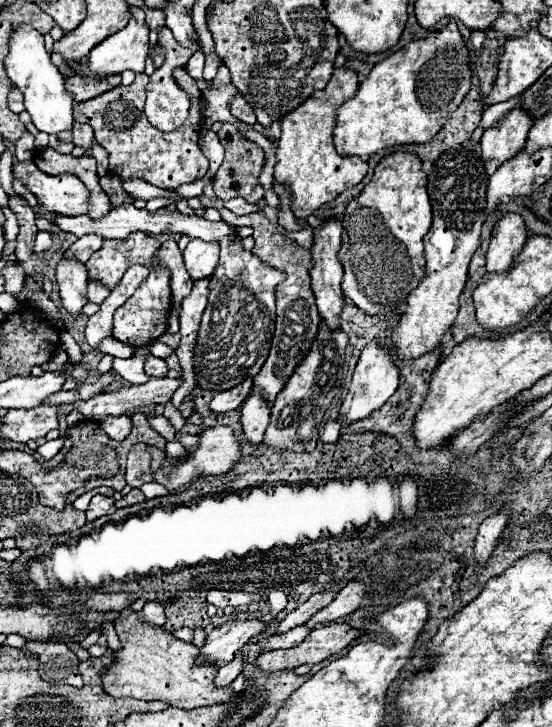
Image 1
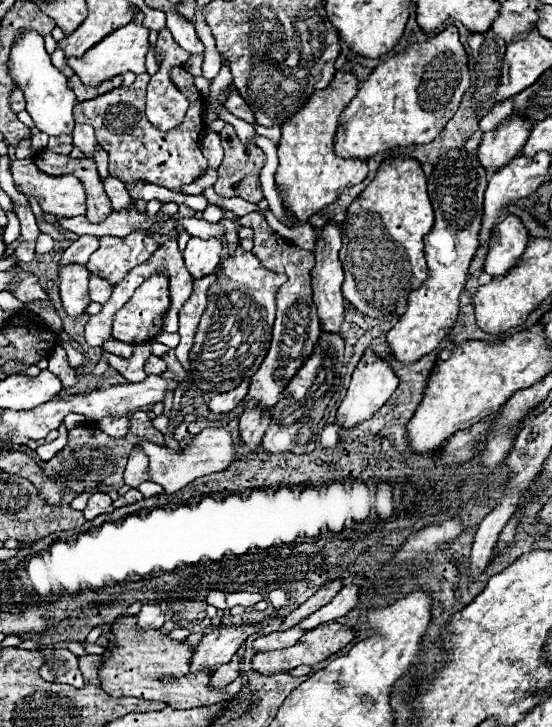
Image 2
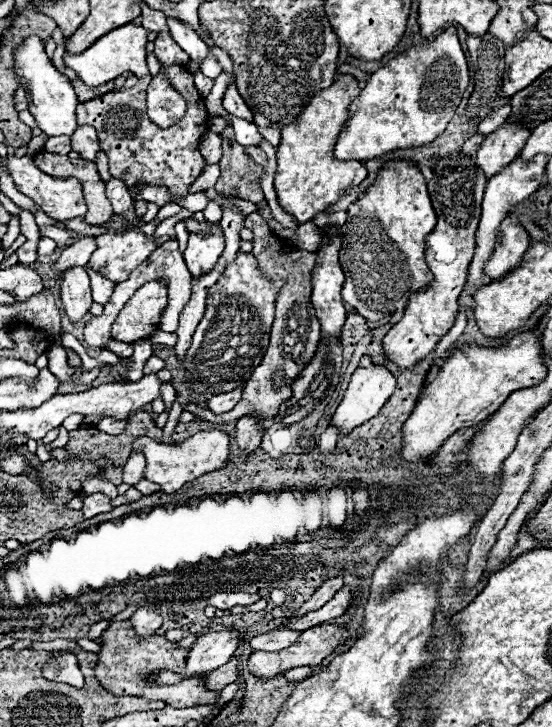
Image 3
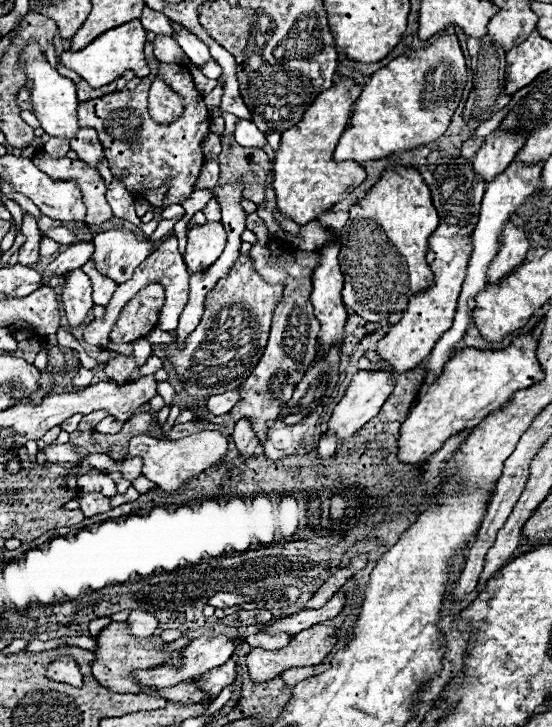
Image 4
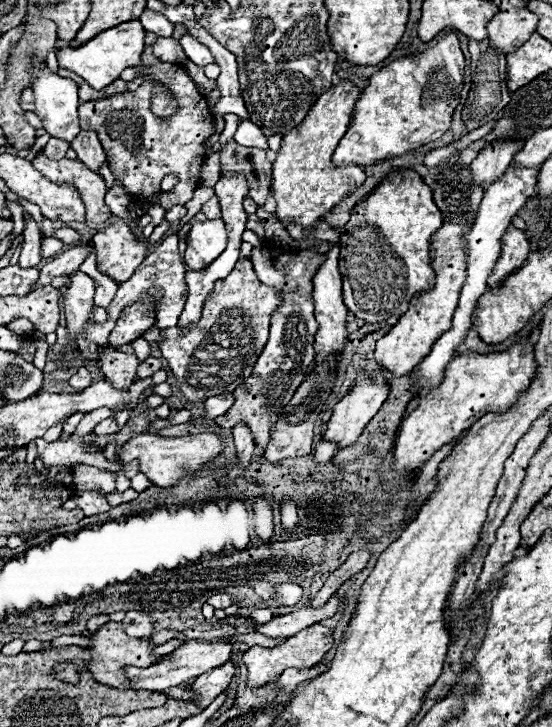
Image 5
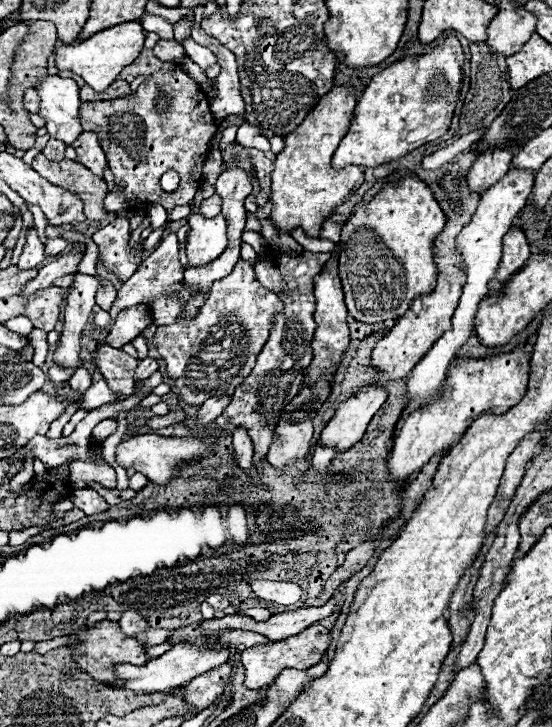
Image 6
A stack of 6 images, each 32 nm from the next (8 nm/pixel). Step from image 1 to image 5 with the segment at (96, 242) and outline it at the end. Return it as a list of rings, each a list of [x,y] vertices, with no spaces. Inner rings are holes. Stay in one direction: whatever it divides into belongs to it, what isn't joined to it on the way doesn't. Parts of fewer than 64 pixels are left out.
[[[78,244],[78,246],[72,246],[68,248],[66,252],[58,254],[52,262],[48,262],[42,270],[40,270],[40,280],[36,282],[36,288],[42,288],[42,286],[48,286],[52,282],[52,278],[56,276],[66,276],[66,274],[72,274],[80,268],[80,264],[88,258],[92,246],[90,244]]]

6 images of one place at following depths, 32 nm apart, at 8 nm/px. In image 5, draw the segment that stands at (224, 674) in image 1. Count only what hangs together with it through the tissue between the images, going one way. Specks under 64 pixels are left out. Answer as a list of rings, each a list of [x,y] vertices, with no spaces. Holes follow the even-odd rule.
[[[228,662],[224,666],[218,666],[210,672],[204,672],[202,676],[198,676],[194,680],[194,690],[200,694],[198,700],[194,700],[194,704],[206,708],[222,690],[226,690],[234,678],[236,670],[234,666],[228,666]]]

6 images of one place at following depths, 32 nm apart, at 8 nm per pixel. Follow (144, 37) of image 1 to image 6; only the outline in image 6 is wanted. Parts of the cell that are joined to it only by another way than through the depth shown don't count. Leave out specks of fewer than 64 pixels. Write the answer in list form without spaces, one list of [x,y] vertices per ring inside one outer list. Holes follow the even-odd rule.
[[[124,22],[106,30],[100,30],[96,36],[80,42],[80,44],[68,44],[56,48],[56,68],[58,70],[70,70],[86,80],[88,86],[92,86],[96,92],[102,92],[108,88],[118,74],[136,62],[144,48],[144,28],[140,22]]]

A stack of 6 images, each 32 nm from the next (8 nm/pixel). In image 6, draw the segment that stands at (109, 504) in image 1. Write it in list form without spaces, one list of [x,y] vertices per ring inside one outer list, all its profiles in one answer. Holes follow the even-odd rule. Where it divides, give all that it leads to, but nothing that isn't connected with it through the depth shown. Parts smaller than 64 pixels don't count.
[[[88,488],[86,490],[74,490],[70,500],[74,502],[76,508],[84,510],[86,516],[92,516],[92,514],[98,514],[98,512],[104,512],[104,510],[110,508],[108,502],[98,492],[88,490]]]

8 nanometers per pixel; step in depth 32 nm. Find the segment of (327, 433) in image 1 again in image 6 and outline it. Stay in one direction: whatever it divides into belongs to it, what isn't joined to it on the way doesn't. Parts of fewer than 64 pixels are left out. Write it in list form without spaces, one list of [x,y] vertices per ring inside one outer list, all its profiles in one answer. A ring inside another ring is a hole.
[[[316,444],[316,446],[314,446],[314,454],[312,454],[314,468],[316,468],[318,472],[322,472],[322,470],[332,462],[334,456],[336,456],[336,450],[334,450],[334,448],[328,448],[328,446],[322,446],[322,444]]]

